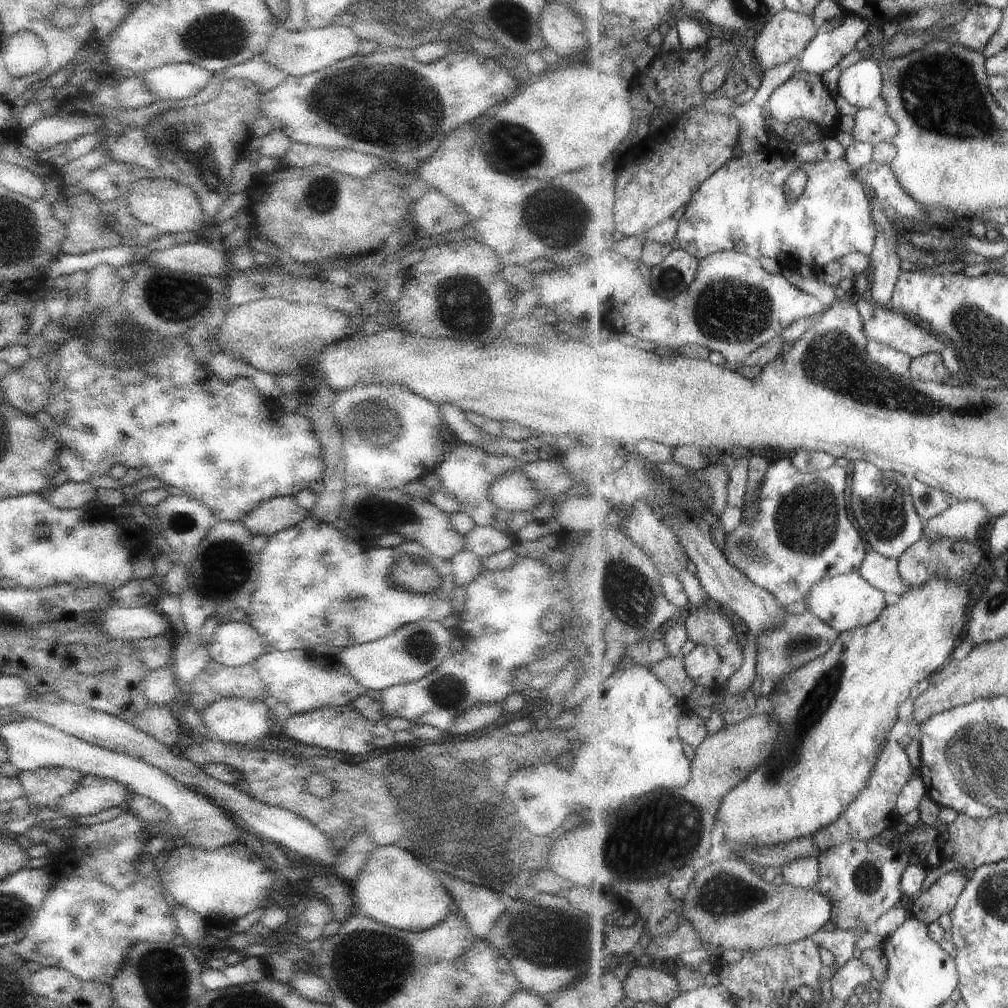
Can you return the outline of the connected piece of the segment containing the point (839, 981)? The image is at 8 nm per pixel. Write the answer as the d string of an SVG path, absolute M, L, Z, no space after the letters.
M854 958L848 961L831 979L832 994L835 998L847 1002L864 989L869 989L870 982L876 979L874 969L864 960Z

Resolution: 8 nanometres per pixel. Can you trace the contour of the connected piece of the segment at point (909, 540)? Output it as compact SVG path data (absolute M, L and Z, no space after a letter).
M858 462L854 466L852 503L855 516L872 551L891 559L900 560L922 537L925 536L927 522L918 512L912 498L912 476L900 472L888 472L870 462Z

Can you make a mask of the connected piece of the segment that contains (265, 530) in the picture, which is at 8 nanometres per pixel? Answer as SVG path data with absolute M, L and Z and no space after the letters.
M280 495L259 504L244 516L242 522L253 535L271 537L284 529L298 526L310 515L311 512L300 506L295 496Z

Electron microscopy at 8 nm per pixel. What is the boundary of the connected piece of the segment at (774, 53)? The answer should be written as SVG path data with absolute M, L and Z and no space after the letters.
M782 9L756 38L754 53L758 64L768 70L803 56L820 29L814 17Z

